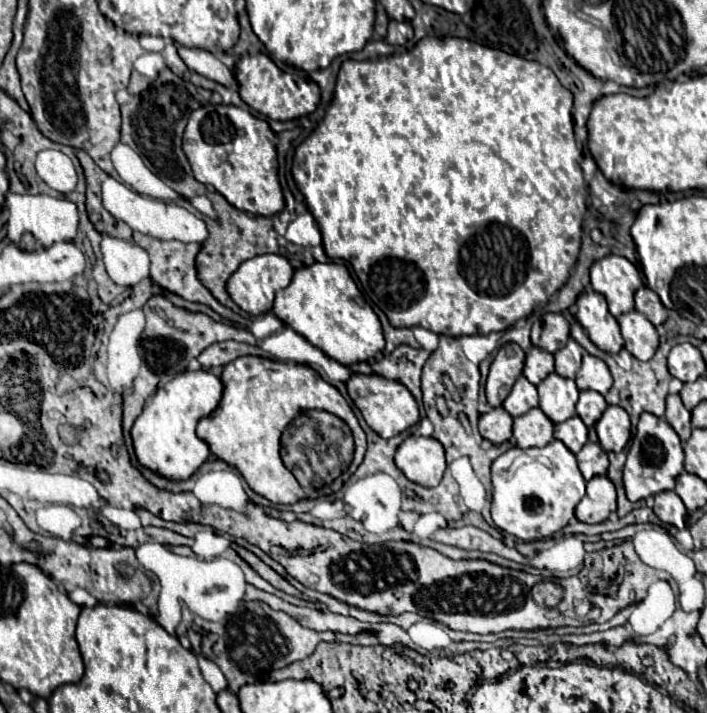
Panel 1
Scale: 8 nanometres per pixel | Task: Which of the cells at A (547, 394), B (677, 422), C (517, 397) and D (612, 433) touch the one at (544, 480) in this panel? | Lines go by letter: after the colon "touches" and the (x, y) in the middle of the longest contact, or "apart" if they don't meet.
A: apart
B: apart
C: apart
D: apart

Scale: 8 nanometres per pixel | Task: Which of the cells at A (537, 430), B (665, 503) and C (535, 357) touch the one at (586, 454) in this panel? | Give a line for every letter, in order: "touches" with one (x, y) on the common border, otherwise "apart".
A: apart
B: apart
C: apart

